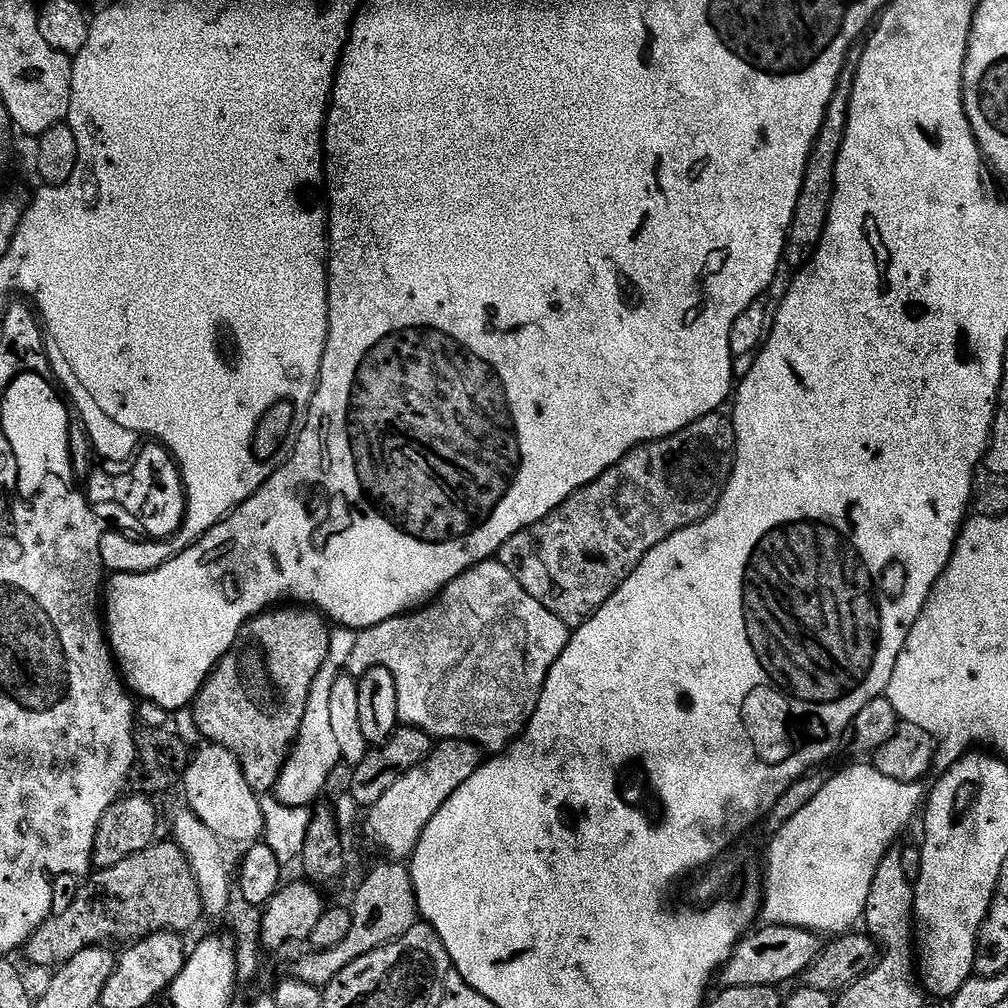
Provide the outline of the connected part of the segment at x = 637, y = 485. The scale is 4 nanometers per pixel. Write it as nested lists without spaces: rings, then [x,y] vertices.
[[[712,412],[672,436],[631,448],[619,462],[594,482],[579,488],[546,518],[511,536],[498,553],[500,564],[506,566],[506,570],[510,570],[510,574],[514,574],[514,578],[518,578],[522,587],[538,598],[546,610],[575,630],[628,581],[632,571],[654,546],[691,524],[705,520],[713,512],[732,476],[735,461],[736,431],[731,419],[720,412]]]

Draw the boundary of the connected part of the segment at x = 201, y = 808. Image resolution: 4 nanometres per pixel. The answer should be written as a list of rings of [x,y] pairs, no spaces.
[[[211,742],[205,743],[200,750],[197,756],[195,753],[189,759],[188,769],[184,772],[182,789],[188,799],[187,807],[215,836],[229,845],[247,846],[259,841],[264,835],[261,797],[253,792],[250,782],[246,782],[238,758],[222,745]]]

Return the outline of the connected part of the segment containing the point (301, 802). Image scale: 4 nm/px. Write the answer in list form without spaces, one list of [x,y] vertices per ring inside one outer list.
[[[336,626],[331,629],[330,650],[326,654],[326,662],[322,662],[322,670],[318,670],[318,678],[314,678],[314,686],[310,690],[306,714],[302,718],[294,751],[284,763],[274,789],[274,796],[286,806],[307,808],[315,805],[315,800],[323,794],[332,771],[338,766],[341,767],[338,742],[334,739],[334,725],[330,722],[330,693],[334,691],[334,682],[338,682],[338,678],[348,667],[350,654],[354,654],[357,635],[355,628]]]

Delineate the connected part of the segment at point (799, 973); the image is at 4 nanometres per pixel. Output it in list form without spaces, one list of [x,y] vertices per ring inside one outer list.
[[[768,924],[749,931],[736,945],[730,958],[718,973],[718,980],[724,988],[738,986],[781,986],[787,980],[803,977],[804,972],[816,961],[822,947],[817,933],[807,928],[795,928],[789,924]]]

